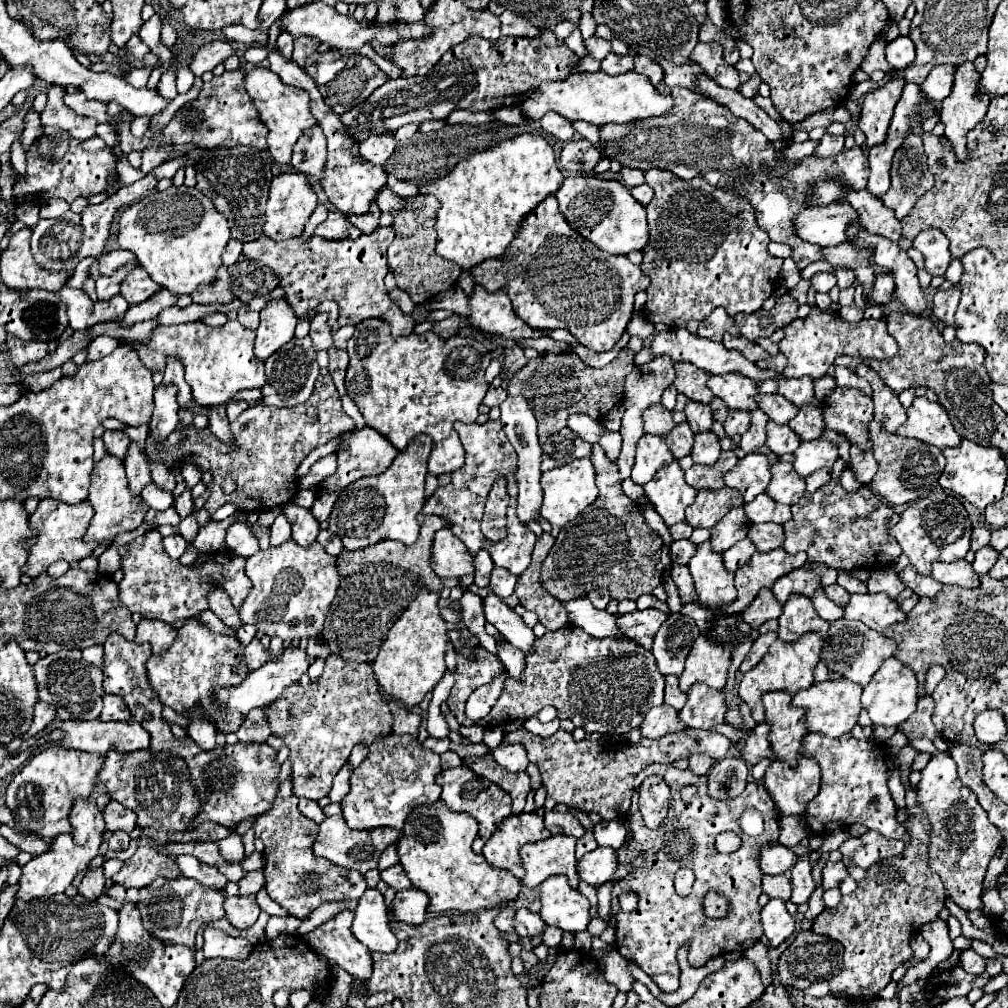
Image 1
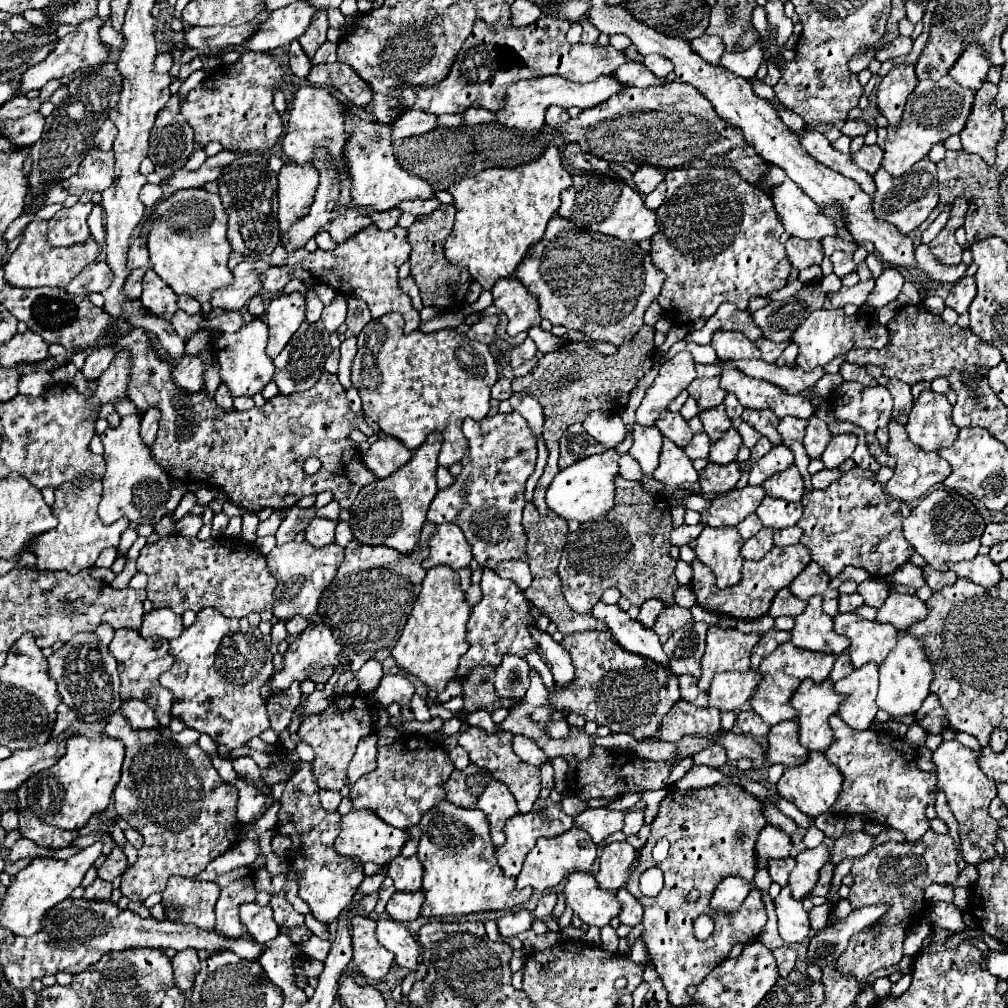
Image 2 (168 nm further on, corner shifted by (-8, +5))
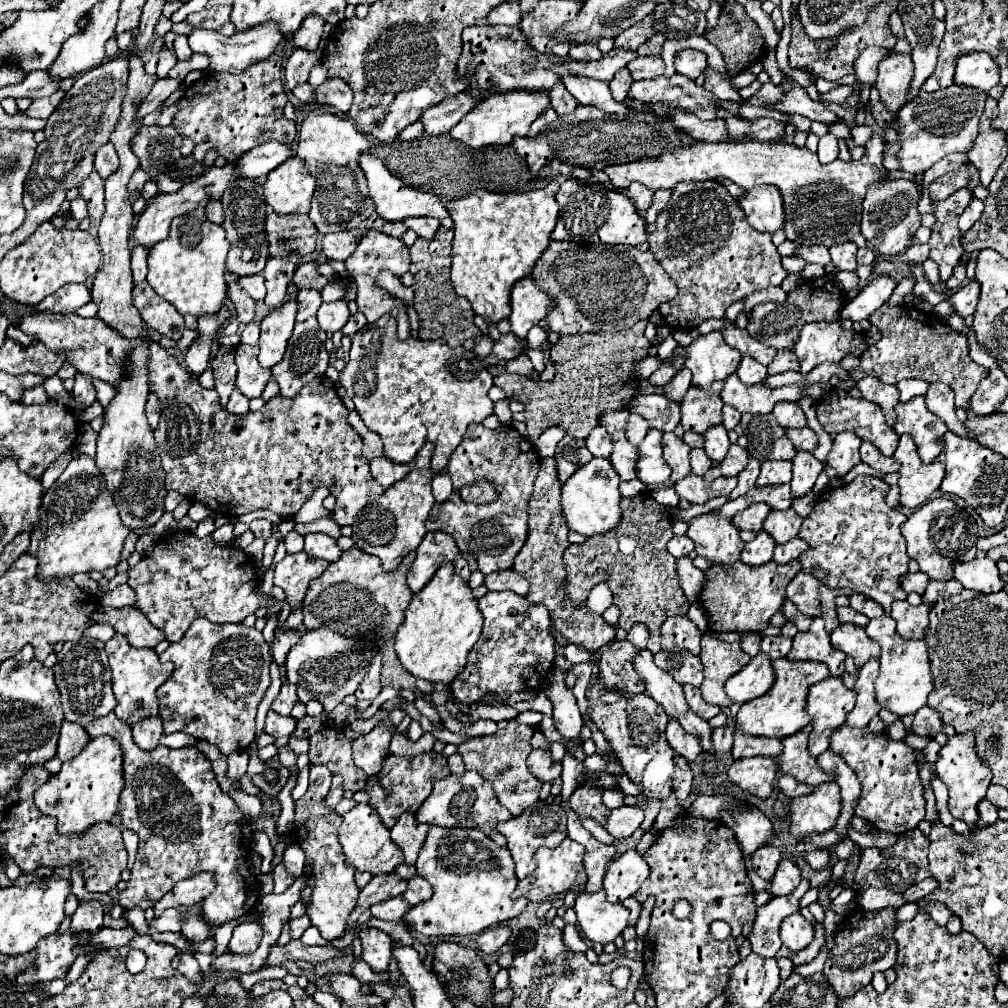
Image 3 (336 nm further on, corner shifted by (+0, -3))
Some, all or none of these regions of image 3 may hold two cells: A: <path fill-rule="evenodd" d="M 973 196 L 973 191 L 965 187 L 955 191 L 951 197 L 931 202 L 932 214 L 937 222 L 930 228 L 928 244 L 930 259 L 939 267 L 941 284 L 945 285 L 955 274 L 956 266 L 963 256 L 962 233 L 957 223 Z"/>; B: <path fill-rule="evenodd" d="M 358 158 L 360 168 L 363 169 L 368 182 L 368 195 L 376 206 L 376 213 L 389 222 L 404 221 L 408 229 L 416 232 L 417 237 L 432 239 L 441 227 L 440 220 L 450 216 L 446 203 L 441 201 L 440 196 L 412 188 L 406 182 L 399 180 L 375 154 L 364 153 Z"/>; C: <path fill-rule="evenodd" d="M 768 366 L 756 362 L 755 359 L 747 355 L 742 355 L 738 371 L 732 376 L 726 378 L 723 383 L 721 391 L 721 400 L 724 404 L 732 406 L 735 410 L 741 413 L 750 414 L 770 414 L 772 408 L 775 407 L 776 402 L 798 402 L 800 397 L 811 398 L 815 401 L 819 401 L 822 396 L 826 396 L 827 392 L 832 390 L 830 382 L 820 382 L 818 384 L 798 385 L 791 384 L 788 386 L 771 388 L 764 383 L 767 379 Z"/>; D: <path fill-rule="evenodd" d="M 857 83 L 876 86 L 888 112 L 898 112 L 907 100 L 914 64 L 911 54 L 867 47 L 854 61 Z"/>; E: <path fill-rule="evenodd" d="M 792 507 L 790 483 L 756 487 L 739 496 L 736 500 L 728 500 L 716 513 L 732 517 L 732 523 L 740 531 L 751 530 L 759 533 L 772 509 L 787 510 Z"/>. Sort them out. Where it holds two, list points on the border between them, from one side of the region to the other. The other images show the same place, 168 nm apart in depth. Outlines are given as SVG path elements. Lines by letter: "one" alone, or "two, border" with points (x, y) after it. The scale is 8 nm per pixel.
A: one
B: two, border (403, 220), (406, 217), (419, 216), (431, 216), (439, 220)
C: two, border (734, 374), (746, 385), (763, 383)
D: two, border (890, 53), (878, 62), (874, 85)
E: two, border (771, 509), (766, 503), (755, 502), (738, 511), (732, 517)

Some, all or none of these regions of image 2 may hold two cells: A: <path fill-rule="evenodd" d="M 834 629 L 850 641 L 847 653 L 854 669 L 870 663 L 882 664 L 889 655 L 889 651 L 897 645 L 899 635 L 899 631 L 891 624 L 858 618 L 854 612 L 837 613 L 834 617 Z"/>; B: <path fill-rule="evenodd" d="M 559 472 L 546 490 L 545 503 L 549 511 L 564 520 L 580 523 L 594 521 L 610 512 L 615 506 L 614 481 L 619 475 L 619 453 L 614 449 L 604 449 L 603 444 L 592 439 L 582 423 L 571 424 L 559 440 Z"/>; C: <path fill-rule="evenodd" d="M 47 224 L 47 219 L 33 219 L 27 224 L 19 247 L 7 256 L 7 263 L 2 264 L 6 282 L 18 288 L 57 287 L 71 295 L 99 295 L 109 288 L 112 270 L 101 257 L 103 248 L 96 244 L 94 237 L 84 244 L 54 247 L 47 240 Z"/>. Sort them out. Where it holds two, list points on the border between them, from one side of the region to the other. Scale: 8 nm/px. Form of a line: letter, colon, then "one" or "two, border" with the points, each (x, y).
A: one
B: two, border (605, 451), (587, 455), (560, 469)
C: two, border (101, 257), (89, 263), (63, 288)

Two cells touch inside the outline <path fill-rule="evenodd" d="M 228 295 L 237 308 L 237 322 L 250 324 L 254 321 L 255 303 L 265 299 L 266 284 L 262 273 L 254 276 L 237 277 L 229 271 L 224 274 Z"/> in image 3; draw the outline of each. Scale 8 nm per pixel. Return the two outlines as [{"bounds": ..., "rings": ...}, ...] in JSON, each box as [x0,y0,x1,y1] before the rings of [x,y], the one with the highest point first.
[{"bounds":[224,271,256,325],"rings":[[[226,271],[224,277],[228,287],[228,295],[237,308],[237,322],[245,325],[250,324],[254,321],[254,314],[256,313],[256,300],[253,300],[243,288],[240,288],[240,277],[237,277],[236,274]]]},{"bounds":[240,273,266,302],"rings":[[[262,273],[255,274],[254,276],[240,277],[240,288],[243,288],[245,293],[251,296],[253,300],[261,302],[265,299],[266,284]]]}]

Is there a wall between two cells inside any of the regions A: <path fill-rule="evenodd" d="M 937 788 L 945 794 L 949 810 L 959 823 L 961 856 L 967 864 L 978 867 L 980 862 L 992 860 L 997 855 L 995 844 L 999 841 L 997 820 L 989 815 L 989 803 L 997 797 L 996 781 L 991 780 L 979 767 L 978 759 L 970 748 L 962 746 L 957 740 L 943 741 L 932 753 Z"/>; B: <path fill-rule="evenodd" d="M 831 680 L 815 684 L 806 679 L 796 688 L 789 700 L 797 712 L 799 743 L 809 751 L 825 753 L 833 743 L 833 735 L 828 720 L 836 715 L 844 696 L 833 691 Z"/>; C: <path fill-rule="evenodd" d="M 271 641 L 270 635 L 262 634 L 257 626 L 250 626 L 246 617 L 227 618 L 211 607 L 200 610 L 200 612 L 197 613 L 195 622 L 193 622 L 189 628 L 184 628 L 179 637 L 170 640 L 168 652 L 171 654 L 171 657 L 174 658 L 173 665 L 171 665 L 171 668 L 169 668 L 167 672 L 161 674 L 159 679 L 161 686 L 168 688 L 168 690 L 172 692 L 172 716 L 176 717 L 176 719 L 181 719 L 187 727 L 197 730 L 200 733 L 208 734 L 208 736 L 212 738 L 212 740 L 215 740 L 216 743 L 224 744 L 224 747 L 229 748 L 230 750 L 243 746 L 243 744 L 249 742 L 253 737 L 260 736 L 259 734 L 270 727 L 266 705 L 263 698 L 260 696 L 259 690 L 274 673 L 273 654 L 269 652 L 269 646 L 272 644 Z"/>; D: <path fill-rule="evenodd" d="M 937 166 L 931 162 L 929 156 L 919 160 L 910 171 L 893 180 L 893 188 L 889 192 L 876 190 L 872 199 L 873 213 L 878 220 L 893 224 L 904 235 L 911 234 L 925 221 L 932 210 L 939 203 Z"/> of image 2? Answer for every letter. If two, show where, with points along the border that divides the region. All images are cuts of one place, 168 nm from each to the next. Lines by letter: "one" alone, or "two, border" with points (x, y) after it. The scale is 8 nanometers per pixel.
A: one
B: one
C: one
D: one

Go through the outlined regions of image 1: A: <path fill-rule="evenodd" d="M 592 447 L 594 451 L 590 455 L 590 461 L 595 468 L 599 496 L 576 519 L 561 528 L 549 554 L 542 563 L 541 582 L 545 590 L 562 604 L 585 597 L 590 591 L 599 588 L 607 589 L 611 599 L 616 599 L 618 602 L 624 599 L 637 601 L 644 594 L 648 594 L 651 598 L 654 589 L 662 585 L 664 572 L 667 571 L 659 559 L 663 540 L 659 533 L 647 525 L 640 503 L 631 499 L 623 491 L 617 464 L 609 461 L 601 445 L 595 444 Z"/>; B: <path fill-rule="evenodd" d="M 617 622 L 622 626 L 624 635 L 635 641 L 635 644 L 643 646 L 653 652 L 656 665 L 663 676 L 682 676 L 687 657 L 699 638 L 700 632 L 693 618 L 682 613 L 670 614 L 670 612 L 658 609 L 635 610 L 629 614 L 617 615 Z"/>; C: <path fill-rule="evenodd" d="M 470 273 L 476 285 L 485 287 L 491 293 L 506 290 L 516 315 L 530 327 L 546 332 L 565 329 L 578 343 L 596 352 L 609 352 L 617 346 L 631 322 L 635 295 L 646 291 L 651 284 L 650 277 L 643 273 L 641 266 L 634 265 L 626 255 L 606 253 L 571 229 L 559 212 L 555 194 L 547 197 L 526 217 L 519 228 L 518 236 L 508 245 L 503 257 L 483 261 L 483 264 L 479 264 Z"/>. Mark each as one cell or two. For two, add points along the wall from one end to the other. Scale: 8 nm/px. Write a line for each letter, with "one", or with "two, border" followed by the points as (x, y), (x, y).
A: one
B: two, border (670, 614), (654, 634), (650, 649)
C: one

